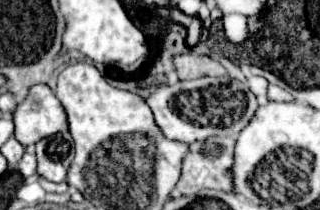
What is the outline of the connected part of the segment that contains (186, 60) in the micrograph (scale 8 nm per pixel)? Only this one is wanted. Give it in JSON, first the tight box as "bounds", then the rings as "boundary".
{"bounds":[175,55,225,79],"boundary":[[[177,55],[175,57],[175,67],[179,79],[197,79],[203,75],[219,77],[225,75],[225,67],[209,57],[195,57],[195,55]]]}

